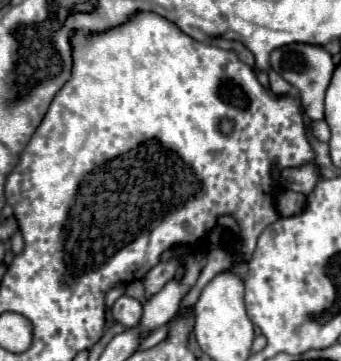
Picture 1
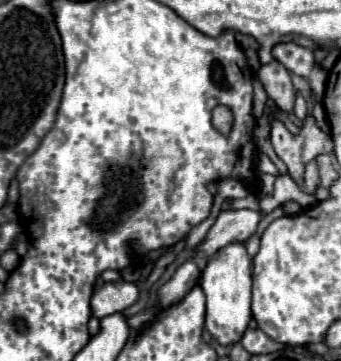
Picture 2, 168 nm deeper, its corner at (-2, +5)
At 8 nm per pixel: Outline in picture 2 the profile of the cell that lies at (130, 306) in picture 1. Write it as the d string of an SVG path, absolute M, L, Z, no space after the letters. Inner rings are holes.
M102 282L92 292L92 316L104 318L108 314L122 312L138 302L138 294L138 286L132 282Z

